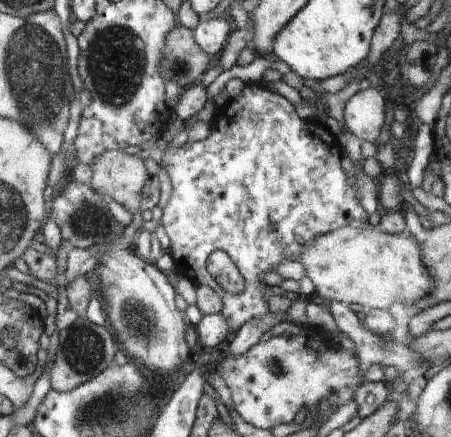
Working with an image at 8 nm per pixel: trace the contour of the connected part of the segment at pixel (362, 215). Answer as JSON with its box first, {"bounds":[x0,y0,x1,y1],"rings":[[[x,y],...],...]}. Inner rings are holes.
{"bounds":[159,81,370,339],"rings":[[[248,81],[242,92],[237,97],[229,97],[228,101],[216,106],[216,112],[214,119],[212,120],[212,127],[209,135],[205,139],[198,141],[189,141],[183,144],[181,147],[171,147],[166,149],[162,156],[160,165],[166,169],[168,177],[172,184],[172,196],[166,207],[164,207],[163,215],[159,221],[162,223],[168,237],[170,238],[170,253],[172,259],[174,259],[175,269],[179,271],[184,277],[188,278],[196,285],[211,287],[221,298],[223,308],[220,314],[225,317],[225,320],[229,322],[229,328],[231,329],[230,339],[236,335],[247,322],[252,320],[261,320],[263,317],[268,316],[268,295],[264,293],[266,289],[266,283],[262,281],[262,275],[270,269],[274,269],[278,263],[282,261],[296,260],[299,261],[302,251],[305,248],[311,247],[311,242],[324,236],[325,233],[336,232],[338,227],[347,225],[356,219],[356,227],[367,228],[370,223],[366,221],[368,219],[368,212],[364,211],[356,199],[356,191],[352,189],[352,185],[356,182],[356,175],[348,179],[346,173],[340,166],[340,145],[338,141],[332,137],[332,133],[328,131],[327,127],[323,125],[316,125],[316,123],[308,123],[308,121],[302,121],[294,106],[290,105],[290,101],[284,98],[278,92],[273,93],[266,87],[258,87],[256,82]],[[218,250],[225,251],[236,264],[238,271],[242,274],[245,281],[245,288],[239,294],[232,294],[227,292],[221,284],[212,276],[208,270],[208,261],[212,253]]]}

